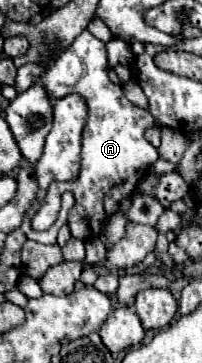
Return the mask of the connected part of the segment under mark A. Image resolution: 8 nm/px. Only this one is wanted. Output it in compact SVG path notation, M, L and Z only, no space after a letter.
M83 30L39 80L51 100L77 94L87 104L87 122L81 142L81 170L79 178L69 182L69 190L75 194L75 206L67 218L71 238L83 242L101 234L103 222L119 210L121 200L135 192L137 182L147 176L147 168L159 158L157 148L153 148L143 136L145 128L153 126L153 116L149 110L133 106L125 98L123 88L109 80L107 72L105 44L89 30Z

